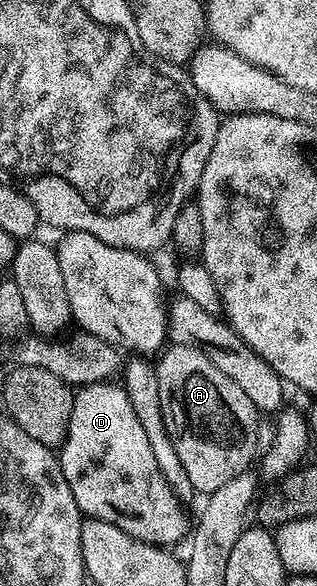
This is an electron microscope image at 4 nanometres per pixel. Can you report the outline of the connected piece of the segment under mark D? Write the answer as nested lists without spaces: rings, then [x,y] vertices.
[[[105,381],[103,383],[89,383],[81,386],[72,397],[72,412],[70,413],[70,421],[68,422],[68,436],[64,438],[64,442],[58,451],[60,460],[60,468],[66,477],[66,485],[70,485],[70,493],[74,493],[74,501],[78,505],[81,516],[90,519],[101,519],[110,525],[114,525],[118,529],[122,529],[122,533],[126,533],[130,537],[134,537],[143,543],[155,543],[156,546],[167,548],[168,543],[176,543],[180,538],[187,536],[190,531],[190,521],[184,516],[182,508],[182,500],[170,489],[170,485],[166,481],[166,477],[162,477],[162,469],[158,469],[158,460],[154,458],[154,453],[150,450],[150,440],[146,437],[146,432],[142,427],[142,421],[138,419],[138,413],[134,411],[134,405],[130,403],[130,397],[125,393],[123,386],[117,385],[115,382]]]

